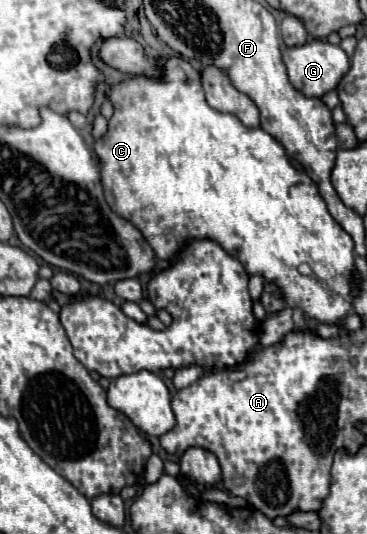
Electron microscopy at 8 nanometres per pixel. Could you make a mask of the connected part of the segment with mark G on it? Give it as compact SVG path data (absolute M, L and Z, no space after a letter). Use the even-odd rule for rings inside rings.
M310 40L302 46L280 46L282 50L282 60L288 68L288 76L290 76L290 82L300 90L304 92L306 96L322 96L326 94L328 90L336 88L338 82L342 80L342 76L348 72L350 64L348 64L348 56L346 52L340 48L340 46L334 46L326 40Z

